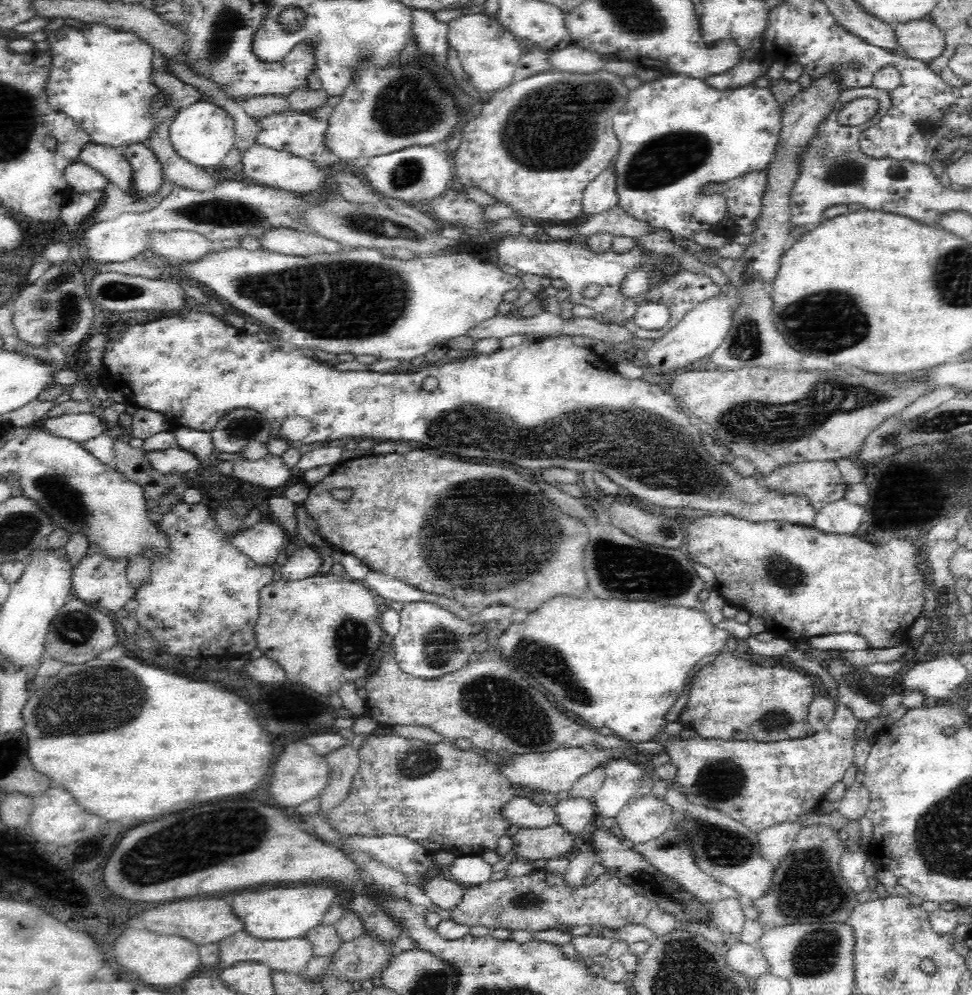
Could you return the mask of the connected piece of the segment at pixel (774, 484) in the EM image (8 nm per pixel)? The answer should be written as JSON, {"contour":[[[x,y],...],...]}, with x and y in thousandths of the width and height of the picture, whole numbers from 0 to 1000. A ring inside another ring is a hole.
{"contour":[[[859,463],[811,464],[785,479],[787,486],[805,494],[828,494],[837,511],[867,502],[871,486]]]}

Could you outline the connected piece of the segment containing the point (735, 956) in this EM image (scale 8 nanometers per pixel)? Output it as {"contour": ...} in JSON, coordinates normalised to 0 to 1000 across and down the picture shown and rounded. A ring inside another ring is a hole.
{"contour":[[[783,946],[774,949],[758,947],[746,957],[746,965],[751,973],[769,982],[781,982],[792,976],[792,968]]]}

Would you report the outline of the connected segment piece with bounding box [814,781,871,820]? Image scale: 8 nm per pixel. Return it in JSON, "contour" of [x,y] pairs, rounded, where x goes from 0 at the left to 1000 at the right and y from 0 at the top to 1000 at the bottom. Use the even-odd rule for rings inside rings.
{"contour":[[[879,785],[876,790],[869,792],[864,804],[852,804],[848,802],[837,812],[837,816],[844,820],[855,816],[862,816],[866,822],[883,824],[885,821],[890,820],[895,804],[894,794],[890,787]]]}

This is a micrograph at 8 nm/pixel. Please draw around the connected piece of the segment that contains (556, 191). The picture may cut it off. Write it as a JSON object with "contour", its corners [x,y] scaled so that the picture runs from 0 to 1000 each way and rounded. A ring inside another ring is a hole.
{"contour":[[[621,69],[603,74],[558,72],[510,90],[504,103],[496,106],[494,115],[475,131],[474,145],[465,161],[472,189],[492,190],[508,198],[535,220],[586,223],[605,218],[601,214],[601,190],[637,154],[631,117],[640,111],[647,97],[647,89],[637,79],[638,76]]]}

